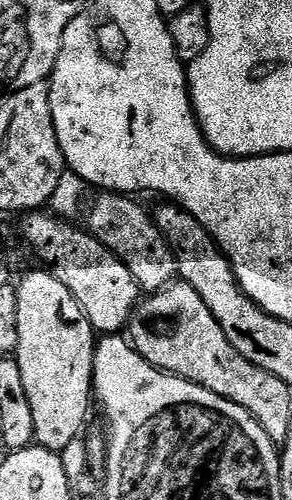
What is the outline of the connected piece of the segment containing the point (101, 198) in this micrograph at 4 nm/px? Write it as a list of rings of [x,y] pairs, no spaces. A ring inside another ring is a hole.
[[[102,191],[97,194],[94,206],[90,209],[90,225],[88,231],[108,251],[112,251],[132,271],[132,279],[136,279],[139,290],[149,295],[158,293],[178,277],[178,264],[174,252],[154,226],[153,216],[142,205],[137,205],[135,198],[121,193]]]

